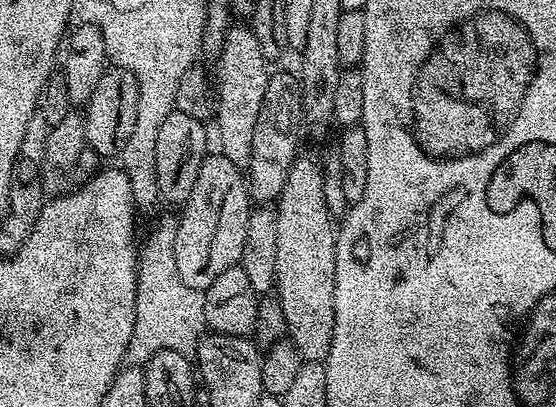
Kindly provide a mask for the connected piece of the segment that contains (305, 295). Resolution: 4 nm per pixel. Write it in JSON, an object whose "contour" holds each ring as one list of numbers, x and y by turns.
{"contour":[[304,153,297,154,292,171,286,177,286,185,282,189,279,199,275,200,274,208,277,217,277,269,274,294,279,297,282,305,282,313,286,316,286,325,288,326,287,338,297,347,300,358,309,363,324,363,330,353,332,344,332,334,334,333,334,269,336,268,336,232,333,216,329,215,326,196,323,192,324,172,319,158,307,159]]}

